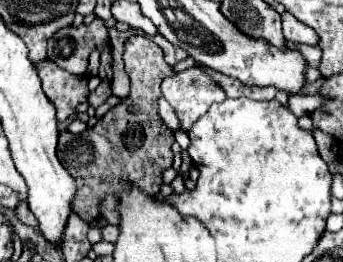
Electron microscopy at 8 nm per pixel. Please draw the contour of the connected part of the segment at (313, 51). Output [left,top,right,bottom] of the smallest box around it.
[298,44,322,68]

